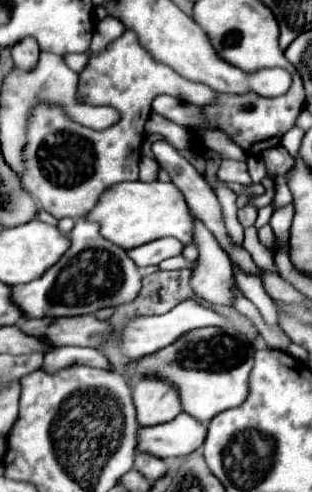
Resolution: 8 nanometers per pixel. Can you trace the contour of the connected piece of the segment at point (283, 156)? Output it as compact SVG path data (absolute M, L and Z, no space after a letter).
M282 146L264 150L262 152L262 158L266 162L266 168L268 168L268 174L270 176L280 176L280 174L288 172L292 168L292 164L294 164L292 162L292 156Z

